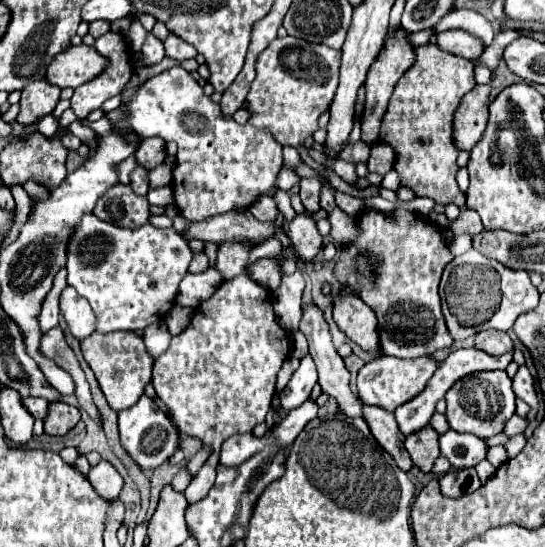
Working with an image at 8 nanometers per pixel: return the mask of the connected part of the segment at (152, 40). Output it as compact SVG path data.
M150 31L148 37L146 37L146 43L142 47L142 53L144 53L142 63L144 65L154 65L154 63L162 61L162 57L164 57L164 43L158 37L154 37L154 33Z

